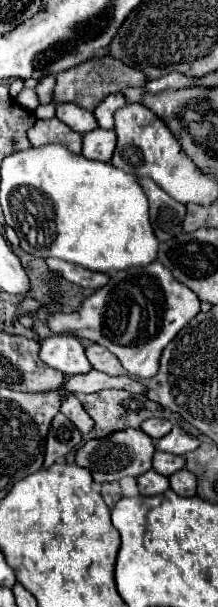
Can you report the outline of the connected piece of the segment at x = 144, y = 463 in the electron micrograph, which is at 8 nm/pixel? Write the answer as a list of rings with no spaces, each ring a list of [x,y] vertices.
[[[149,418],[141,424],[141,430],[135,428],[125,428],[119,432],[113,432],[109,436],[103,438],[91,438],[89,442],[85,442],[77,454],[75,454],[75,462],[83,468],[87,468],[93,476],[95,482],[113,482],[113,480],[121,480],[125,476],[141,476],[143,472],[151,470],[151,458],[155,452],[155,444],[153,440],[159,440],[161,436],[169,434],[173,428],[173,424],[169,420],[161,420],[161,418]]]

